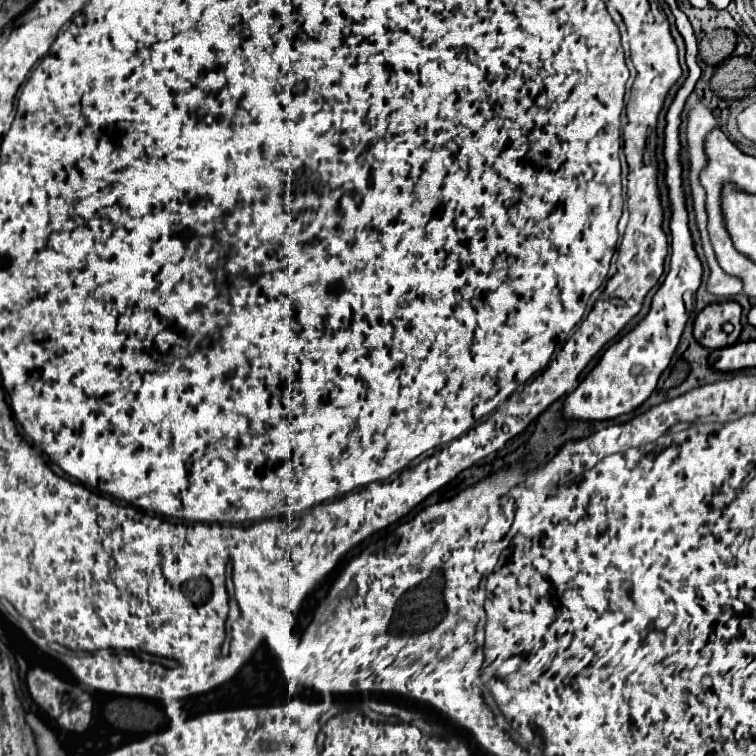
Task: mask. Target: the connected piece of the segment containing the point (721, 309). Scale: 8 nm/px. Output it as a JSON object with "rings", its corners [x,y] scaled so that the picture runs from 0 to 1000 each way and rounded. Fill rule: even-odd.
{"rings":[[[975,398],[935,403],[919,422],[917,443],[935,462],[964,459],[978,448],[980,440],[980,403]],[[970,427],[970,440],[959,440],[956,430]]]}

